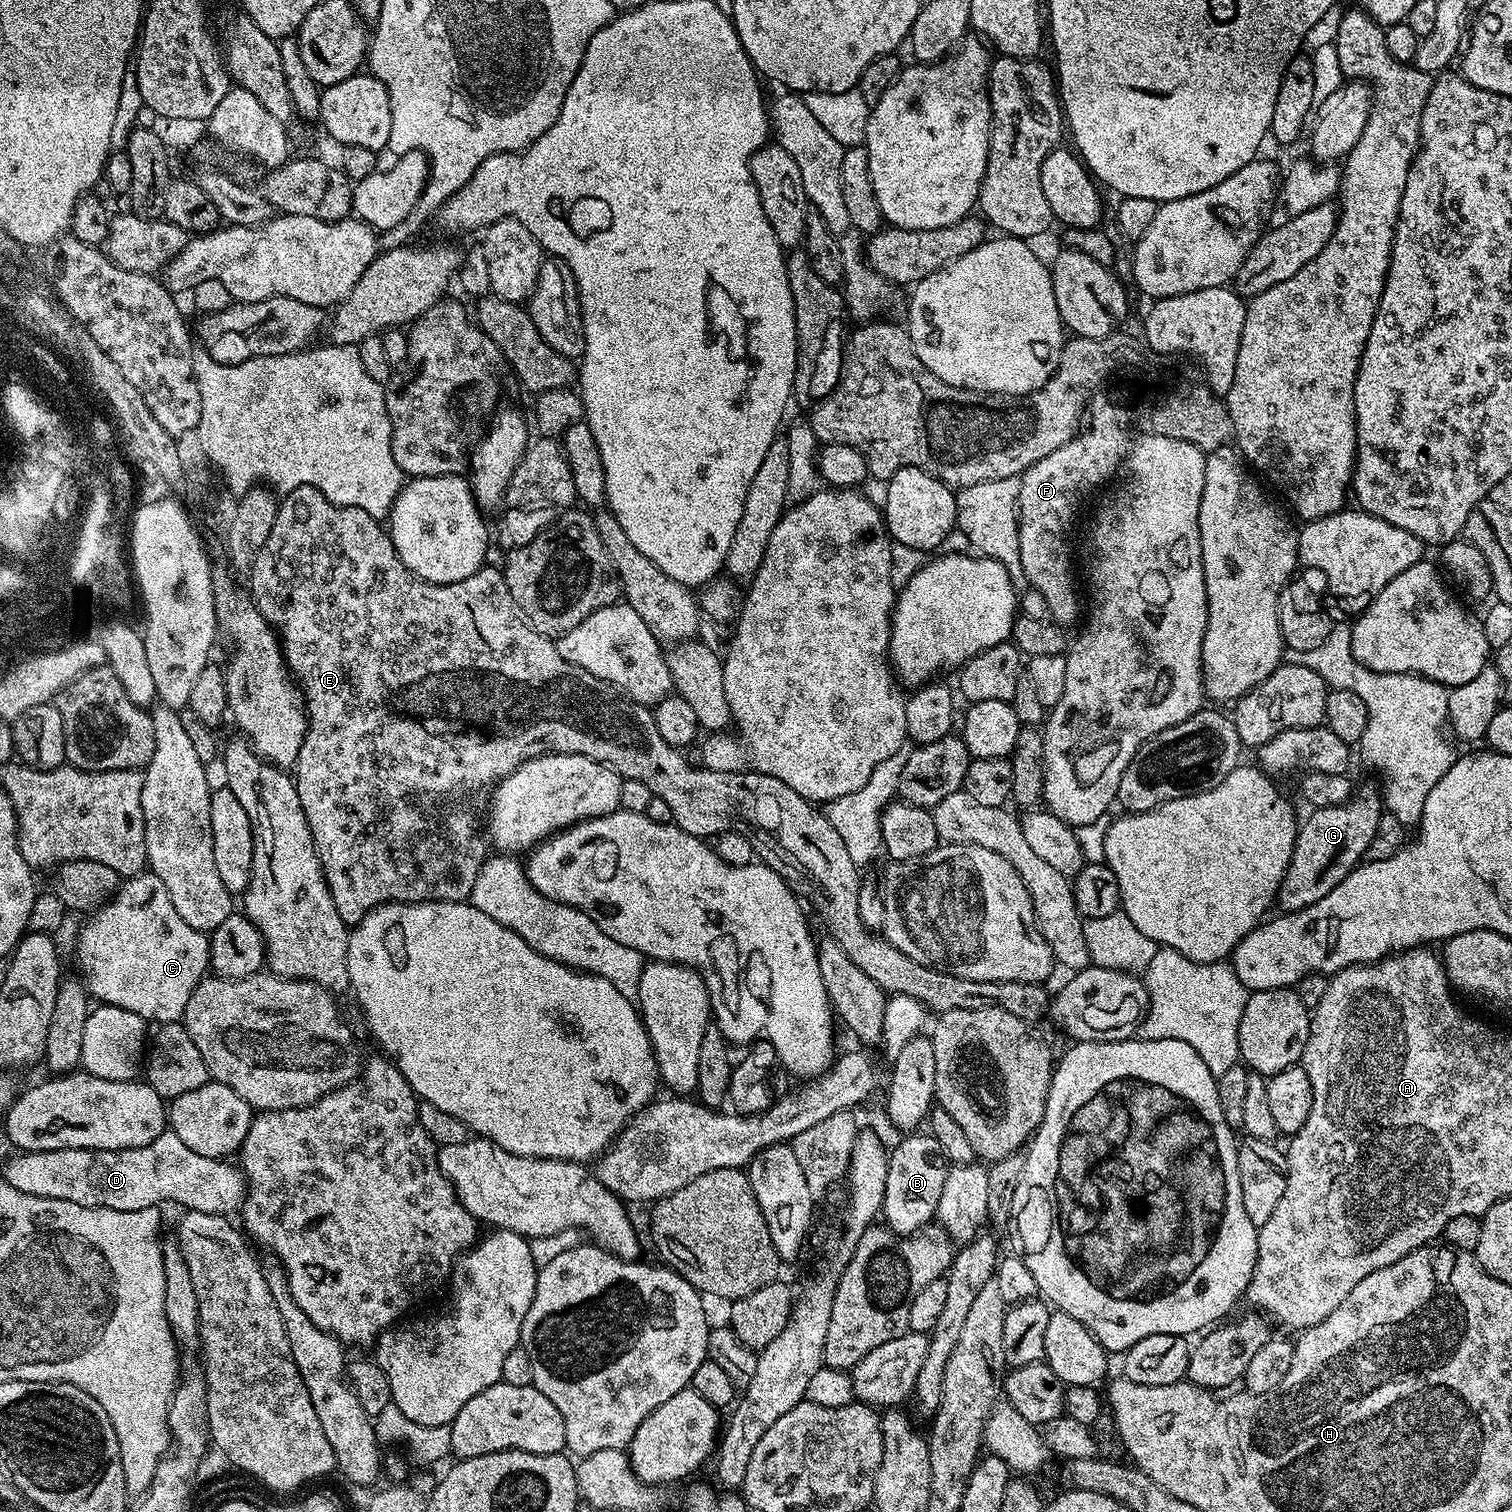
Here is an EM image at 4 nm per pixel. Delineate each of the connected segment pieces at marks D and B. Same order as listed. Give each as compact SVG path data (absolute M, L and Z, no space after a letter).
M166 1130L158 1138L154 1138L154 1142L150 1142L150 1146L142 1146L141 1148L123 1148L115 1152L114 1150L98 1150L97 1148L63 1148L62 1150L50 1150L49 1152L25 1152L16 1154L13 1160L8 1160L4 1164L2 1177L15 1190L24 1191L26 1194L38 1195L42 1198L50 1198L51 1200L65 1200L66 1202L74 1202L78 1206L86 1206L87 1208L109 1208L110 1210L146 1210L157 1206L165 1206L164 1204L181 1204L181 1209L189 1212L201 1212L202 1214L218 1214L219 1216L228 1216L229 1214L239 1213L244 1206L244 1193L246 1191L246 1181L243 1172L235 1163L229 1162L227 1159L215 1160L214 1158L206 1158L202 1154L194 1154L194 1150L190 1150L190 1146L182 1143L182 1138L178 1138L178 1134L174 1134L170 1130Z
M930 1134L908 1136L888 1153L886 1194L882 1209L883 1223L898 1236L911 1236L927 1229L936 1220L938 1198L942 1198L942 1185L950 1161L942 1154L942 1146Z

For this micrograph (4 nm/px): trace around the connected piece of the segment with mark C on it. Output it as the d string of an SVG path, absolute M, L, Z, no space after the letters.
M150 870L127 877L112 899L101 904L85 920L88 921L76 936L76 964L89 997L101 1005L133 1011L147 1022L179 1021L186 1010L186 1002L190 1002L190 994L209 971L208 936L194 930L194 926L174 910L174 902L170 902L162 878Z

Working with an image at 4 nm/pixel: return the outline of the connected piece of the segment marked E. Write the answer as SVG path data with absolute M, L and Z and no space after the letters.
M310 486L295 488L283 493L282 499L276 506L274 530L270 530L270 538L266 538L266 546L258 550L258 558L254 562L250 579L252 579L252 593L250 599L256 609L262 614L267 624L276 629L280 637L282 651L288 667L299 687L302 689L304 706L308 718L308 733L304 736L304 745L298 752L294 765L294 779L298 790L298 802L302 802L302 810L306 814L306 822L310 826L310 834L314 838L314 846L320 855L320 865L328 883L330 894L334 898L334 906L338 906L338 914L342 922L355 926L372 908L379 904L417 904L423 900L459 900L467 901L474 890L474 878L484 861L490 855L490 844L482 831L482 816L476 813L476 795L489 786L509 776L518 766L527 760L551 753L574 754L585 756L594 762L613 768L625 780L644 783L653 796L662 798L662 802L670 805L672 823L676 827L686 830L686 834L708 838L711 832L720 834L725 831L724 819L736 815L743 827L750 833L750 843L755 855L759 857L767 868L772 868L788 883L788 887L796 893L797 897L812 903L812 908L824 919L828 927L827 935L846 950L850 962L858 966L858 970L865 972L886 994L894 996L909 996L922 1002L929 1013L939 1014L950 1010L986 1010L987 1008L1001 1008L1006 1014L1014 1014L1014 1018L1022 1018L1029 1022L1045 1019L1050 1008L1050 992L1044 984L1027 984L1026 982L978 982L970 978L958 978L954 974L939 972L933 968L922 966L914 962L906 954L902 954L883 935L873 934L862 922L858 910L858 898L862 887L860 880L861 869L850 858L842 837L813 801L802 798L794 790L786 786L773 776L755 770L733 770L730 772L715 772L703 766L691 768L683 751L672 748L658 734L658 726L652 717L653 709L647 704L636 704L628 699L619 688L608 684L605 680L594 678L586 670L566 662L562 654L558 654L556 640L551 636L538 634L520 615L514 598L510 598L510 586L506 586L506 578L499 567L488 568L482 566L470 578L462 578L462 582L453 584L432 584L429 580L421 580L398 558L394 550L391 535L382 527L381 521L374 519L366 510L357 508L343 508L330 502L321 492Z

